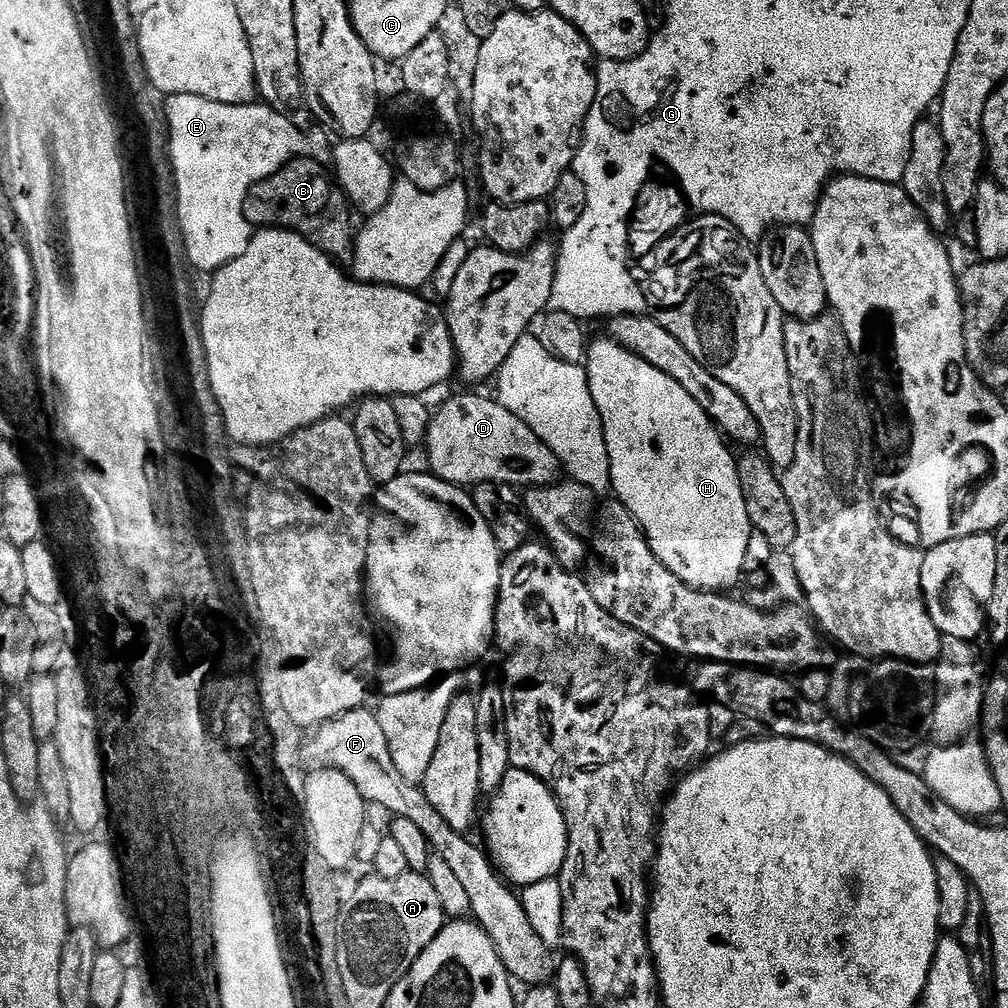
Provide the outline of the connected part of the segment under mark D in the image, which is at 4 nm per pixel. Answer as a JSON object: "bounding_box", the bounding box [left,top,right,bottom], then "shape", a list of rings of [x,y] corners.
{"bounding_box":[426,396,562,490],"shape":[[[452,396],[439,409],[433,411],[426,449],[428,448],[428,464],[433,473],[447,484],[457,486],[475,486],[478,484],[510,484],[517,490],[530,488],[546,488],[561,479],[562,465],[560,459],[506,406],[500,404],[499,399],[487,400],[484,396]]]}

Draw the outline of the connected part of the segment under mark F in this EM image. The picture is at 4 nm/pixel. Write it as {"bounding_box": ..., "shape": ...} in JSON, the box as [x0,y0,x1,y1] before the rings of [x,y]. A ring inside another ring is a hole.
{"bounding_box":[299,708,557,986],"shape":[[[356,708],[338,719],[321,724],[311,736],[299,751],[303,767],[309,771],[338,769],[350,778],[369,805],[377,804],[392,812],[393,817],[410,818],[410,822],[415,822],[422,834],[426,834],[431,851],[446,858],[446,866],[450,866],[450,870],[454,870],[462,882],[462,887],[470,897],[471,915],[475,923],[484,929],[490,942],[494,942],[494,950],[498,950],[498,958],[502,958],[509,977],[516,982],[521,980],[524,986],[549,983],[553,979],[557,961],[552,960],[553,949],[538,936],[530,924],[521,897],[516,892],[511,892],[513,889],[502,879],[489,853],[481,845],[480,849],[478,845],[471,844],[465,833],[456,832],[448,826],[442,815],[434,810],[423,789],[402,778],[390,758],[386,736],[375,713],[368,708]]]}

